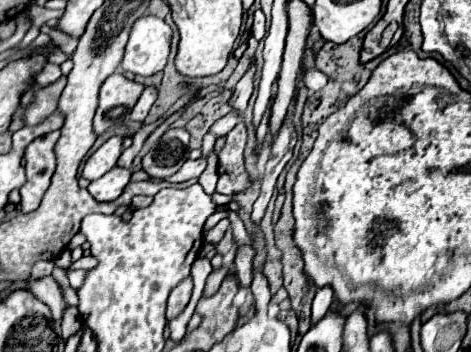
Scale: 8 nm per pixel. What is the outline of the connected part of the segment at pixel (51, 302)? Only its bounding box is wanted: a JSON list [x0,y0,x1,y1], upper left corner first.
[28,276,66,320]

